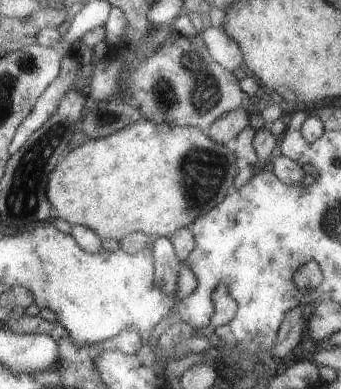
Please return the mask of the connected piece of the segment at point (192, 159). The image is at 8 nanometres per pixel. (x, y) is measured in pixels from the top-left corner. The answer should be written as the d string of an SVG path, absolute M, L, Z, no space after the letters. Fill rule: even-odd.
M145 119L107 138L89 140L67 154L49 177L48 197L54 216L72 225L87 226L104 239L113 238L120 242L133 233L170 237L220 205L233 190L241 167L233 145L215 142L207 131L191 125L171 126Z

